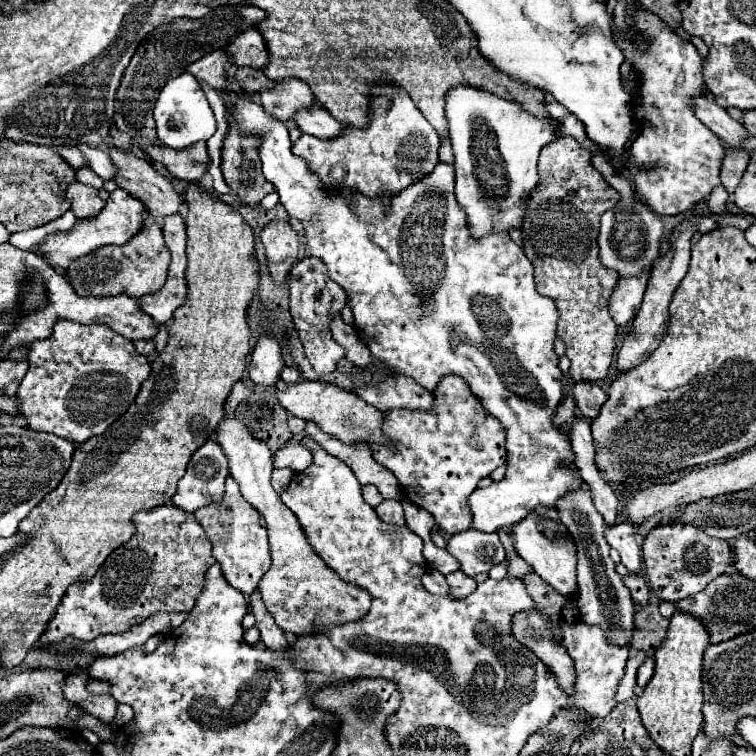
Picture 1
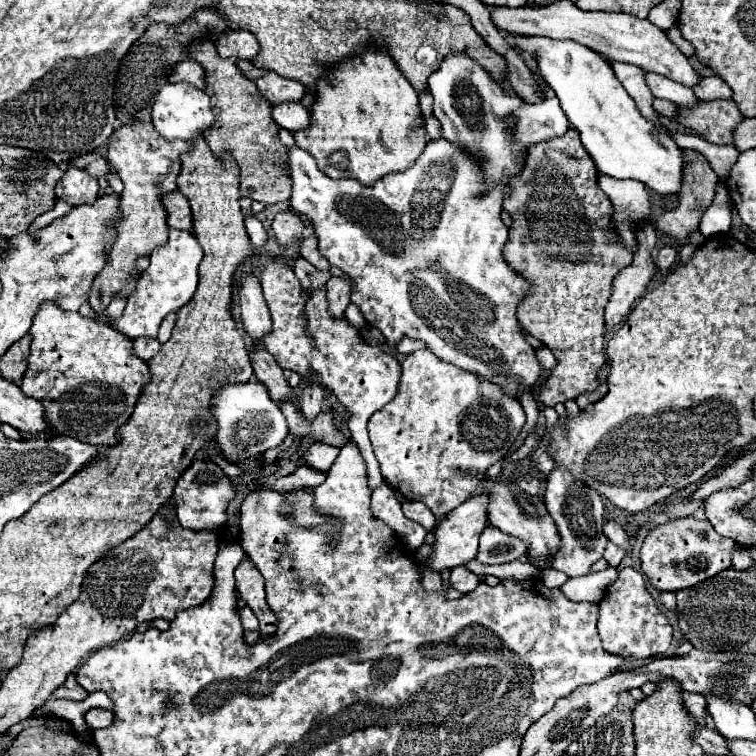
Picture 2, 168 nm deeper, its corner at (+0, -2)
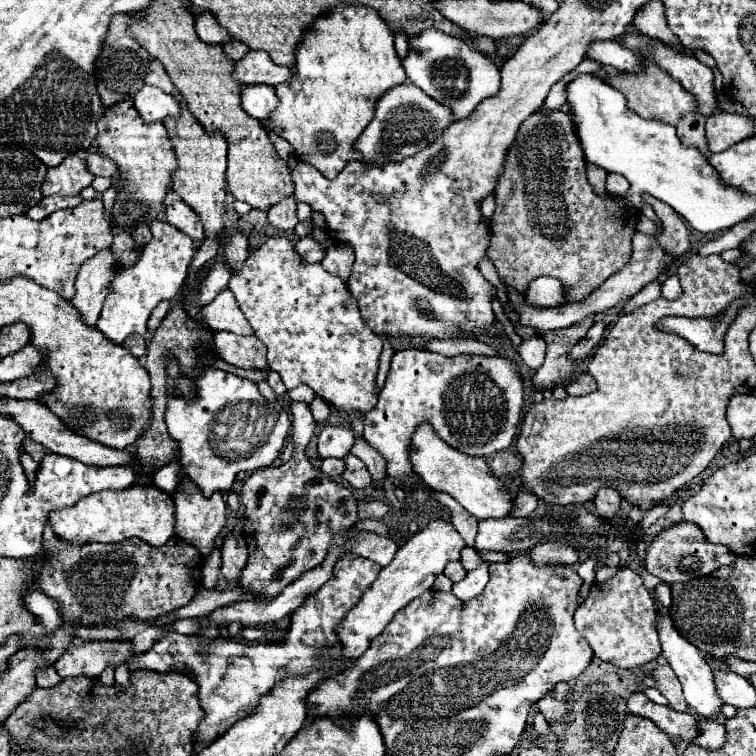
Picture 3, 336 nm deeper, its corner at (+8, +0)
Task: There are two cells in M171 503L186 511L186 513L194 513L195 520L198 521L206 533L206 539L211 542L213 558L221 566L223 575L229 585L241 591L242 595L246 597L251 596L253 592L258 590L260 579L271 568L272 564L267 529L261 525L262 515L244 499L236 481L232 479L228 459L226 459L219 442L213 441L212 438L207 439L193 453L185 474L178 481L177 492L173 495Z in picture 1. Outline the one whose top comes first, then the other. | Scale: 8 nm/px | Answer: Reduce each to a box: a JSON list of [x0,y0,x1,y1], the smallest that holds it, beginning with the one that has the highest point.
[[171,438,230,513],[194,475,272,596]]

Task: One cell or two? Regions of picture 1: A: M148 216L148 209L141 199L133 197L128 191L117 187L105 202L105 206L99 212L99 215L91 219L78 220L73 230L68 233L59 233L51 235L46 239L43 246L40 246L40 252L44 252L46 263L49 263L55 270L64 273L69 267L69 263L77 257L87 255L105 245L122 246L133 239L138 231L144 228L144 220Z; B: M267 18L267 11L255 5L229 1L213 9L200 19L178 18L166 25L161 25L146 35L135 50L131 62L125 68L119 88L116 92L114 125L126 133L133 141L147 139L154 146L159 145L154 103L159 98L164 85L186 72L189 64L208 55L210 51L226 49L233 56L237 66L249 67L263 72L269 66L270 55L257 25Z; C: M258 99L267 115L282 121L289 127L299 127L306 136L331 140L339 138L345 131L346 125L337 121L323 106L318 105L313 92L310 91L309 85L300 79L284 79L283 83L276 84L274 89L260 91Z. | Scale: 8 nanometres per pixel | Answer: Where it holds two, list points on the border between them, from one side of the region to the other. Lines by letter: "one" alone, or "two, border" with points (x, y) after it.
A: one
B: two, border (256, 28), (244, 30), (226, 48)
C: two, border (317, 103), (296, 113), (294, 117), (296, 125)

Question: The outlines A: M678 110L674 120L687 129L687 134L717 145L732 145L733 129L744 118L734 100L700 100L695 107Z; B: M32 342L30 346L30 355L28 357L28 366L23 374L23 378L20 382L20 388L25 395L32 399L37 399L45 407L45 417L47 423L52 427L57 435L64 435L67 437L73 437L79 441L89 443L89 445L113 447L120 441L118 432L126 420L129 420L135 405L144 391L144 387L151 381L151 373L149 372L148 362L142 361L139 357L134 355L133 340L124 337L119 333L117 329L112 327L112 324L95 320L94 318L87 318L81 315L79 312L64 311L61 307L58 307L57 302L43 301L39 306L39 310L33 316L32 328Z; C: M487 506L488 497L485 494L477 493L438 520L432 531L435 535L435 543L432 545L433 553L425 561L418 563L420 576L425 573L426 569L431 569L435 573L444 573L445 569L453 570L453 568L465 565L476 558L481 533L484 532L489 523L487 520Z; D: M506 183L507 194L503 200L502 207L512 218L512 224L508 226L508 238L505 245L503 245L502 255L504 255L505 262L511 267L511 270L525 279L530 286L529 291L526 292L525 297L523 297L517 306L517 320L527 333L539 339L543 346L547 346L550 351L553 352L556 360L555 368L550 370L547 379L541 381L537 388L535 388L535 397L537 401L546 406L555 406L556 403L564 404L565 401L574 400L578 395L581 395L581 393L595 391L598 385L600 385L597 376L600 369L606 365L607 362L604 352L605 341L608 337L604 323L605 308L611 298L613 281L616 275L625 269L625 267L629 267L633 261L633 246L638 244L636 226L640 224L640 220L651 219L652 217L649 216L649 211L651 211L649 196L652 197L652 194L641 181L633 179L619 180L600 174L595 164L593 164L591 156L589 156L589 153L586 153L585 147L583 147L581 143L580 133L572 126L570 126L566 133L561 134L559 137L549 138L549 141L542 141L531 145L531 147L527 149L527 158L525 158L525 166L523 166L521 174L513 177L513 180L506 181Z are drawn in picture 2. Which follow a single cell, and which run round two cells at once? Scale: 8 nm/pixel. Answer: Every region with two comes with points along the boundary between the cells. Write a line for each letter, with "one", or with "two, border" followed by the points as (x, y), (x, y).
A: one
B: one
C: one
D: two, border (599, 173), (597, 178), (598, 187), (611, 203), (614, 236), (632, 251)

